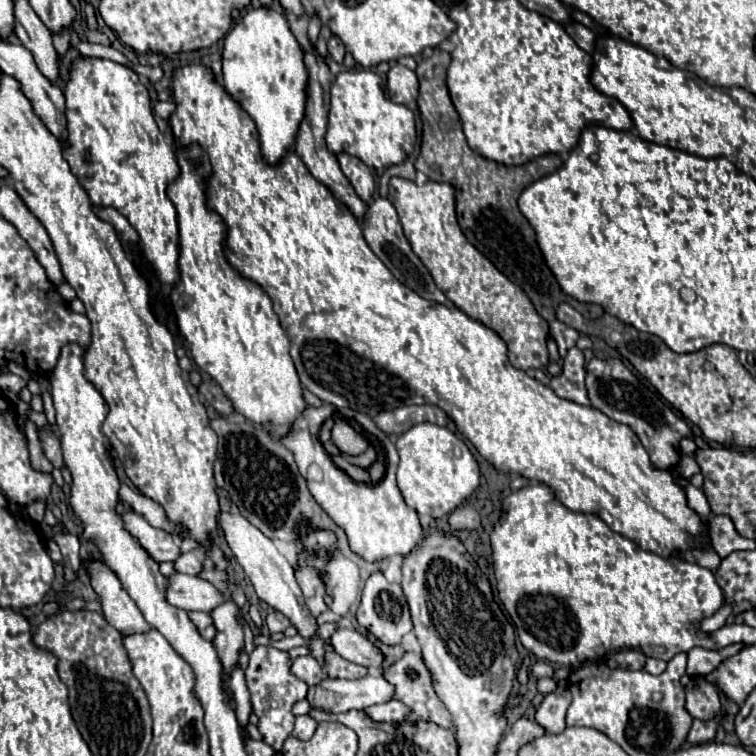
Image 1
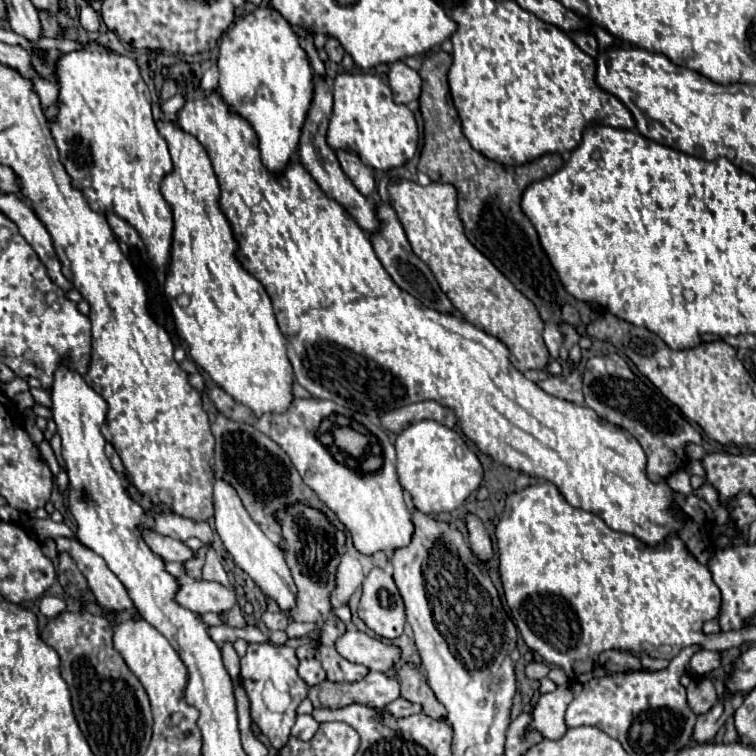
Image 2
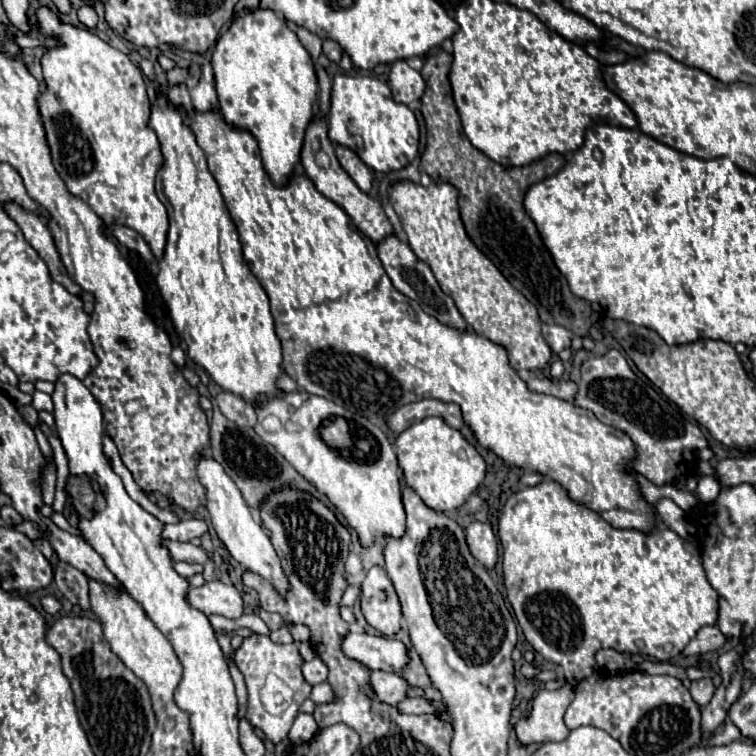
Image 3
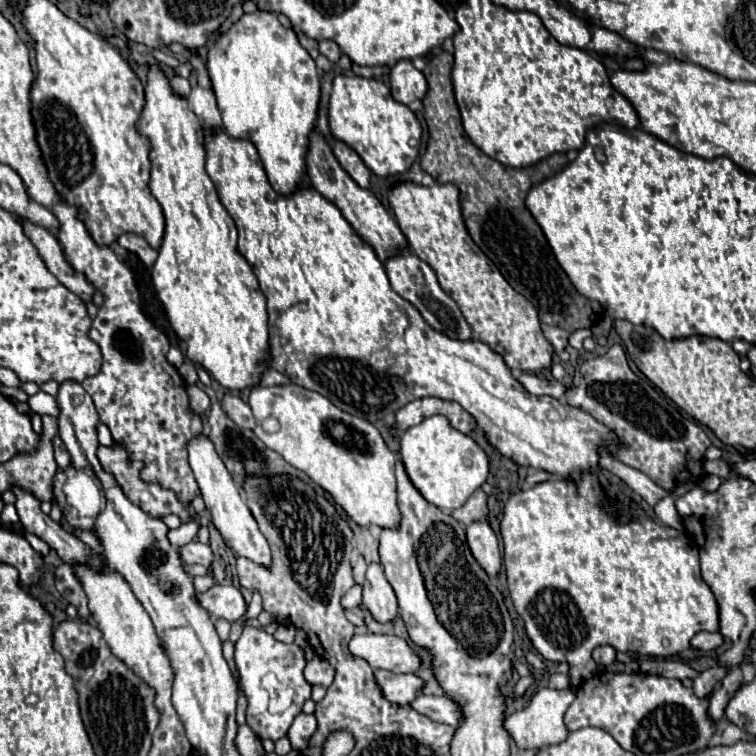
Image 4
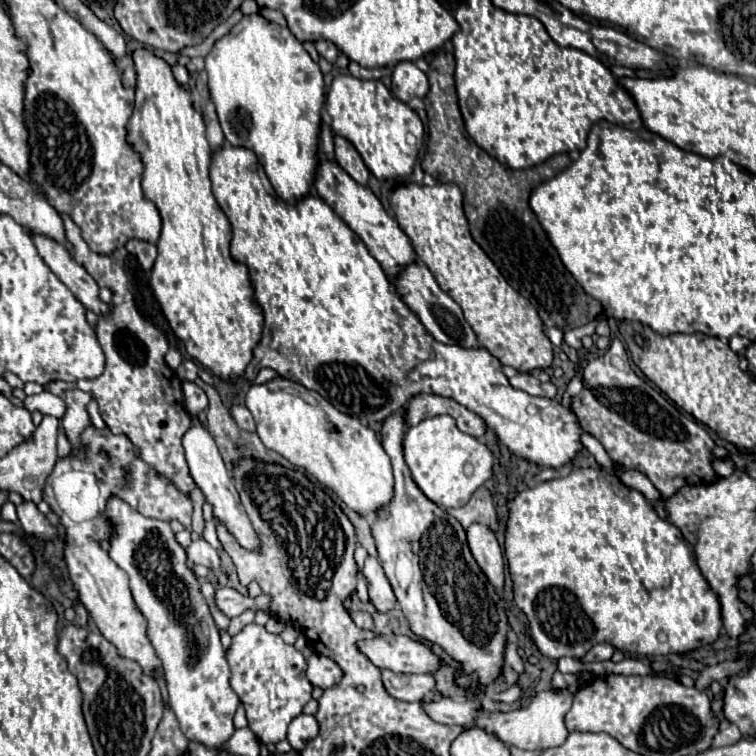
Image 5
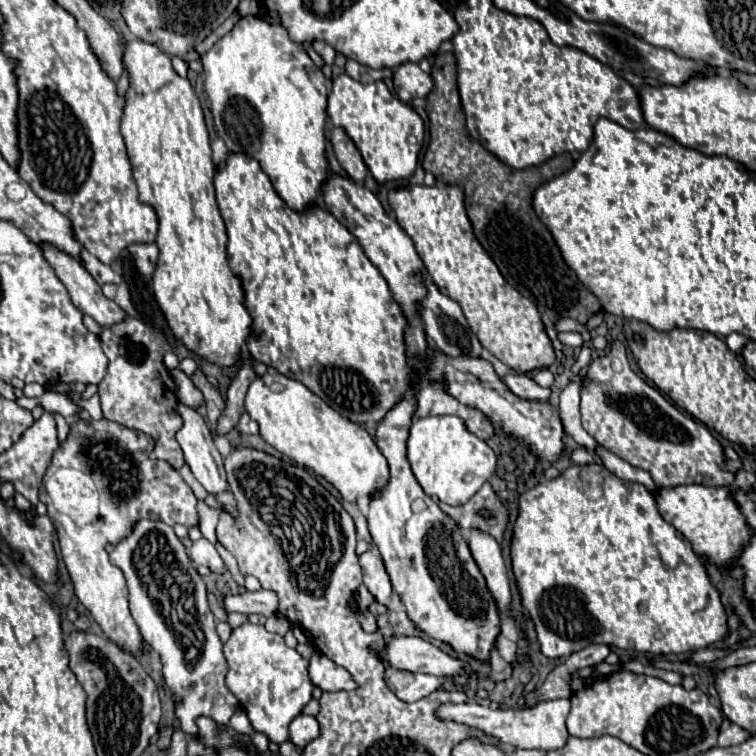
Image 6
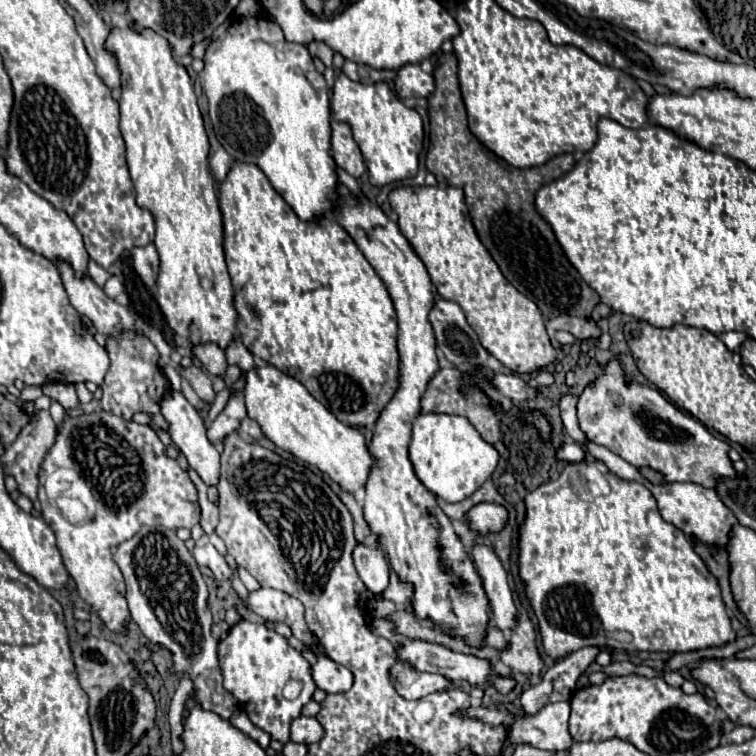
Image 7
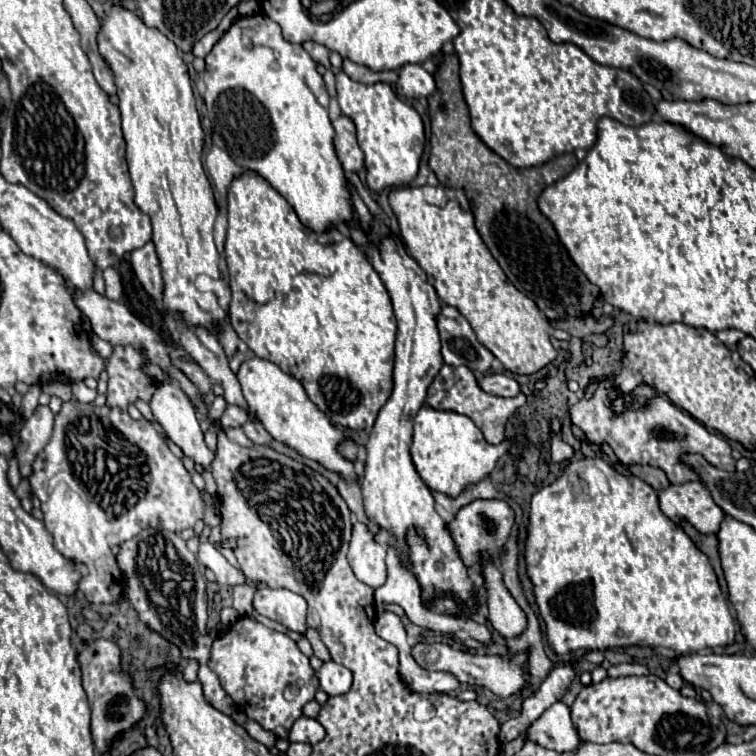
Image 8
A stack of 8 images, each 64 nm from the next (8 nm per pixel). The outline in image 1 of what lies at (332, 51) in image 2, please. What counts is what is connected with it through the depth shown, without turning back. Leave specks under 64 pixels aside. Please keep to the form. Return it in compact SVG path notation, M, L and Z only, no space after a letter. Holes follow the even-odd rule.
M332 36L330 40L328 40L328 52L330 52L330 56L332 56L332 60L336 60L338 64L342 64L342 60L344 60L344 44L340 42L340 38L336 38L336 36Z

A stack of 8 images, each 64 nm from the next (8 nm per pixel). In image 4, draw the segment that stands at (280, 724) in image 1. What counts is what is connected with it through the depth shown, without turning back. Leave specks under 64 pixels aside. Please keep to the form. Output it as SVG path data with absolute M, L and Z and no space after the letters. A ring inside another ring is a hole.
M244 626L242 636L234 644L234 664L238 670L238 688L248 700L246 720L260 740L280 740L286 736L292 720L302 712L302 704L310 698L312 686L304 678L306 658L296 644L284 644L262 628Z

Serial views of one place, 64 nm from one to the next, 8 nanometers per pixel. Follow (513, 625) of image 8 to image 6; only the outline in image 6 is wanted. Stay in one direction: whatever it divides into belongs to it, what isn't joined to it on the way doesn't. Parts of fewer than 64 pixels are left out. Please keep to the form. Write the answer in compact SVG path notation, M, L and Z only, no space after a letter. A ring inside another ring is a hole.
M472 530L470 552L486 578L486 586L496 600L500 612L510 612L510 584L498 542L482 530Z

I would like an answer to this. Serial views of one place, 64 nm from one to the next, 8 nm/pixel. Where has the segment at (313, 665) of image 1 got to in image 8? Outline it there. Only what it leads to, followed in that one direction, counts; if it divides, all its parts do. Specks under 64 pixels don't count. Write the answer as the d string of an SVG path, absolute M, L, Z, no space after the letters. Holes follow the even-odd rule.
M334 660L326 662L316 674L318 674L318 680L320 680L320 688L328 696L346 694L352 686L352 672L346 666L336 664Z

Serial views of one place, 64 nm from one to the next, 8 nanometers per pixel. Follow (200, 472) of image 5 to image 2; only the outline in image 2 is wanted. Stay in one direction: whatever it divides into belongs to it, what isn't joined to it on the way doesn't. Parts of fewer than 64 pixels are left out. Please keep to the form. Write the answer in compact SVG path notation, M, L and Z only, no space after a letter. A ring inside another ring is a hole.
M214 478L212 484L212 500L214 500L214 528L218 536L222 538L226 550L232 554L234 562L256 582L256 586L262 590L262 594L272 596L282 610L292 608L296 598L296 584L292 580L292 574L288 572L286 560L280 552L280 548L268 540L268 536L260 530L260 526L250 518L246 508L242 506L242 500L238 498L238 492L222 478Z

